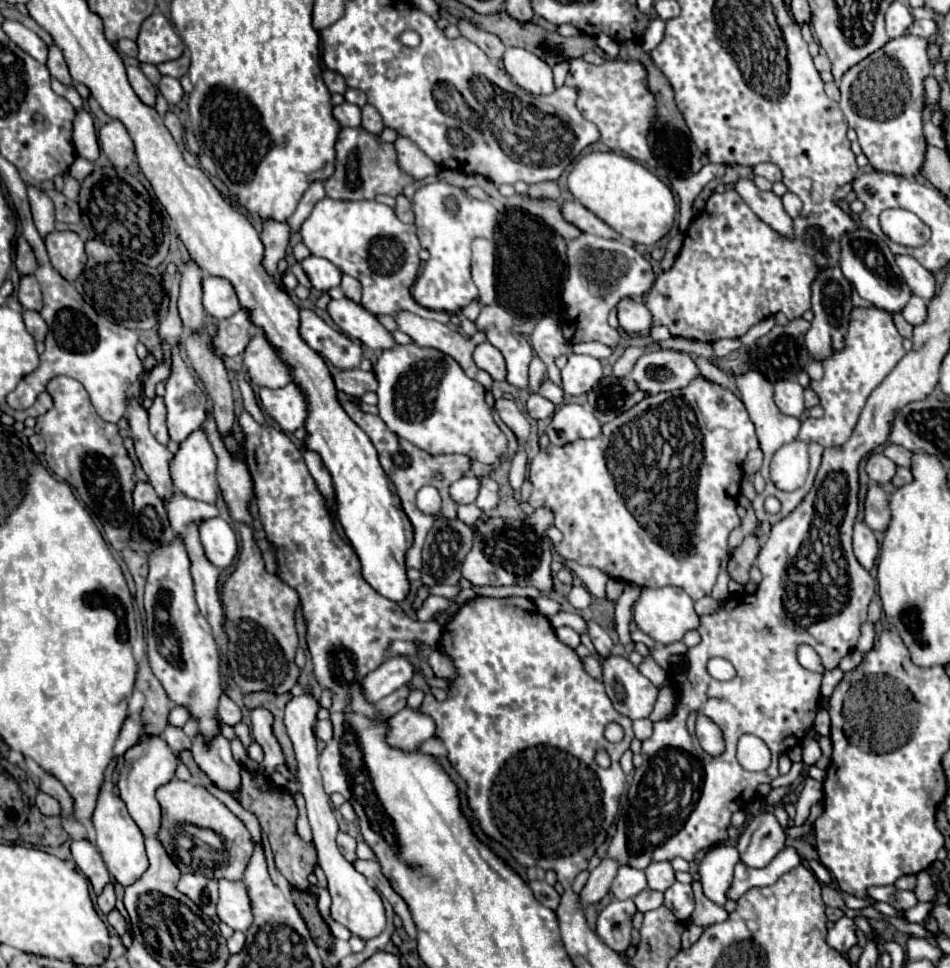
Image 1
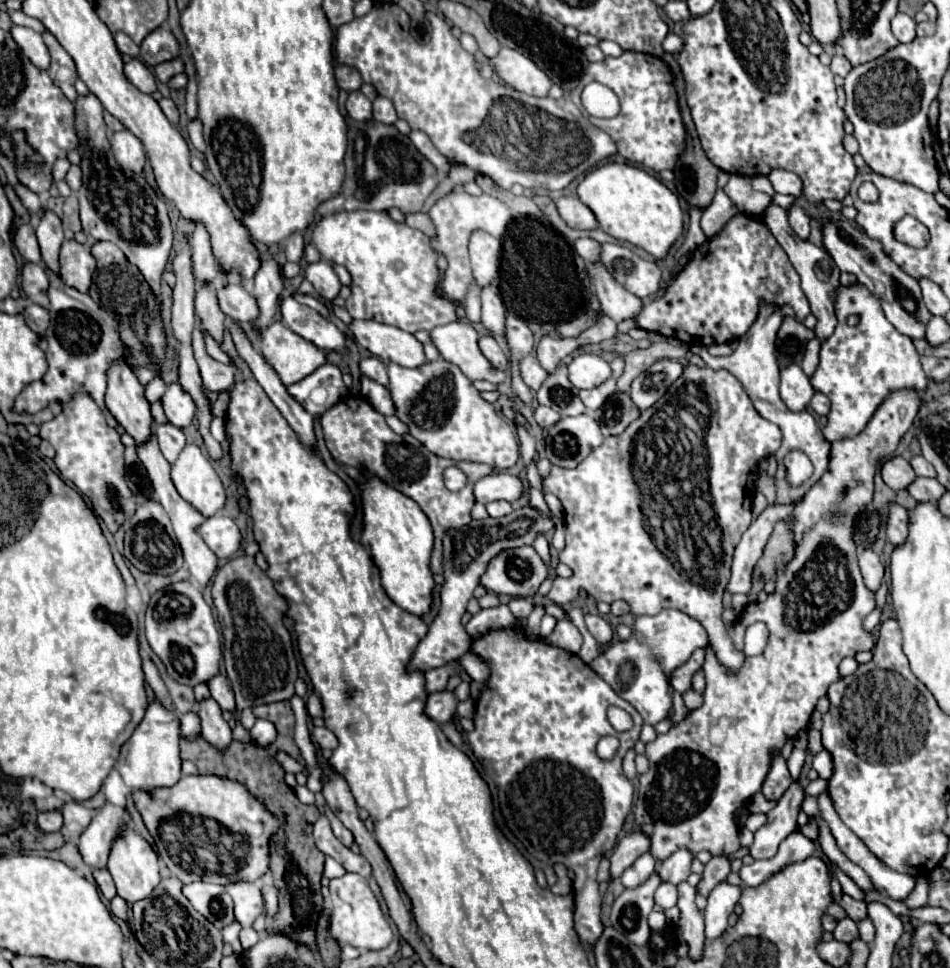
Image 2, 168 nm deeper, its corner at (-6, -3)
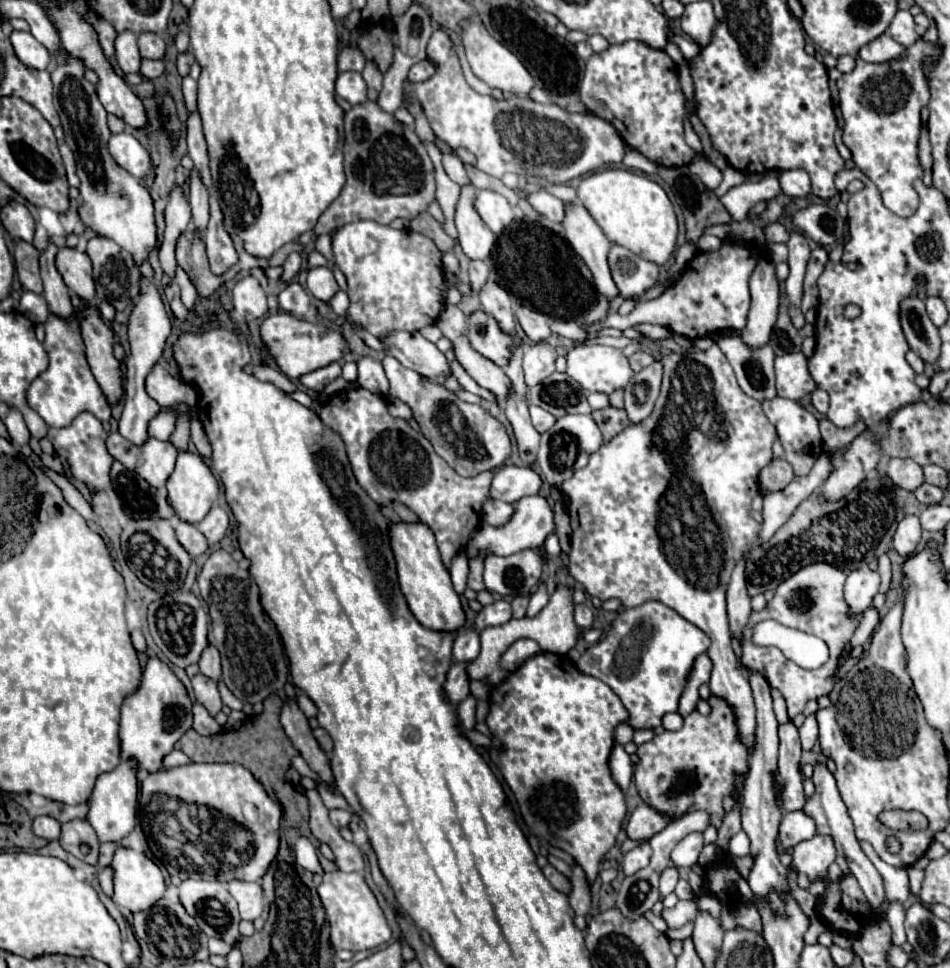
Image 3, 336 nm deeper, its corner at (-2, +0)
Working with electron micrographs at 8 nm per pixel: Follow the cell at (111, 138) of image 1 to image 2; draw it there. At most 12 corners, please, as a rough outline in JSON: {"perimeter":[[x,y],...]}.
{"perimeter":[[128,129],[110,139],[124,171],[140,173],[146,163],[140,139]]}

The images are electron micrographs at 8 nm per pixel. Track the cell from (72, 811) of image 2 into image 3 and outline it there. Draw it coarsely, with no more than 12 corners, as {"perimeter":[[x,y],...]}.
{"perimeter":[[86,820],[62,824],[60,846],[98,866],[98,836]]}

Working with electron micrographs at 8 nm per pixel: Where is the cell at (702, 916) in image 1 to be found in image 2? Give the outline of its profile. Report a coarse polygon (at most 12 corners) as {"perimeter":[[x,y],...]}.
{"perimeter":[[712,857],[704,867],[698,893],[706,897],[730,873],[726,857]]}

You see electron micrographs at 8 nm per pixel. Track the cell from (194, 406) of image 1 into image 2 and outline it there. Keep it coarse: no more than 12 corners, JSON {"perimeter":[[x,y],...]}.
{"perimeter":[[180,385],[166,387],[164,413],[172,425],[192,423],[196,405]]}

